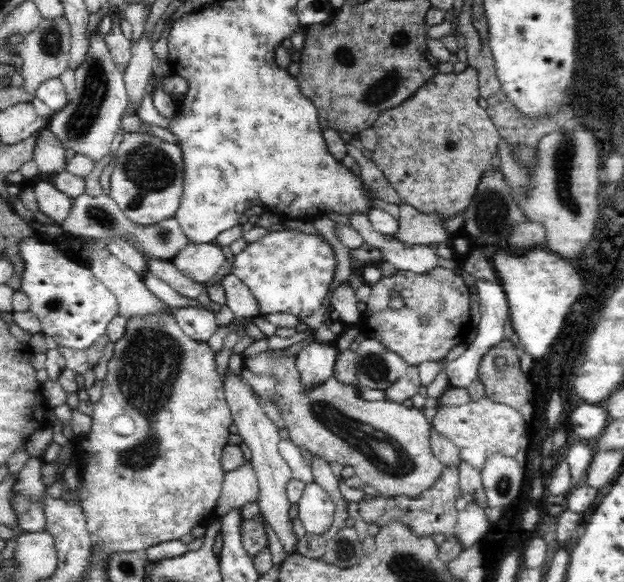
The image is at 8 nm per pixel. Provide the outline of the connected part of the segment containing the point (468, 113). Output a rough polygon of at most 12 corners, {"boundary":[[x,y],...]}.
{"boundary":[[438,73],[373,125],[399,199],[469,207],[500,135],[478,73]]}

